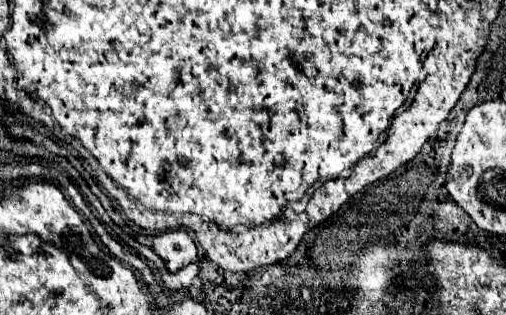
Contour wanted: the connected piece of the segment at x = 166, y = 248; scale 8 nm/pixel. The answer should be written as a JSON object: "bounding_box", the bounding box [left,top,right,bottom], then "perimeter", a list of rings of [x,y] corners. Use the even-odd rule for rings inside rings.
{"bounding_box":[139,230,197,272],"perimeter":[[[171,230],[159,236],[139,236],[139,238],[141,244],[151,246],[165,260],[171,272],[197,260],[197,246],[187,230]]]}

